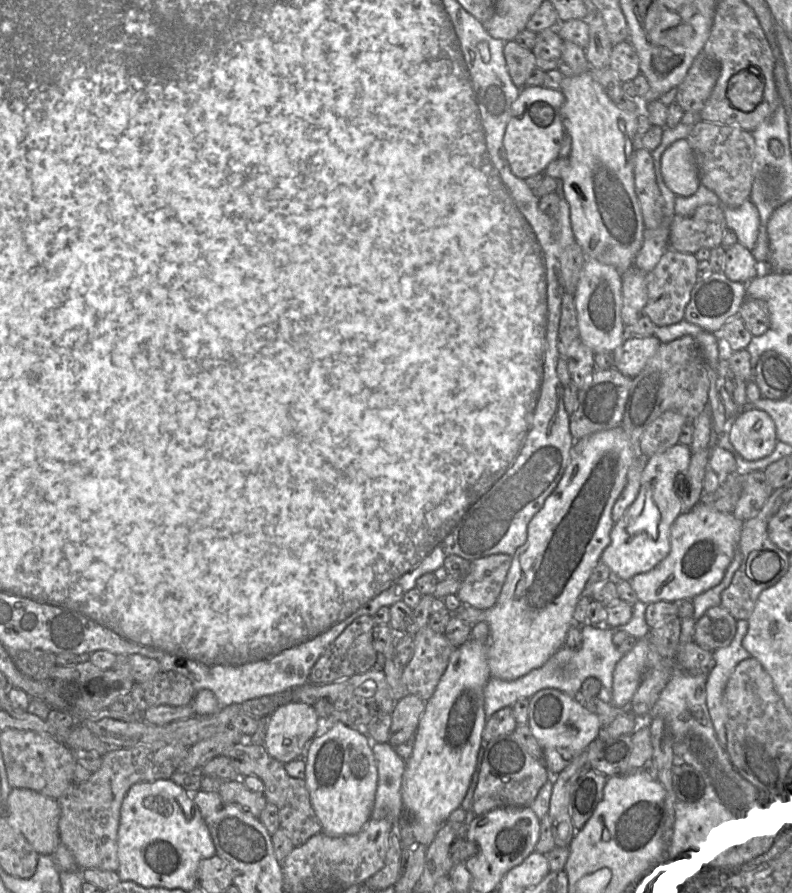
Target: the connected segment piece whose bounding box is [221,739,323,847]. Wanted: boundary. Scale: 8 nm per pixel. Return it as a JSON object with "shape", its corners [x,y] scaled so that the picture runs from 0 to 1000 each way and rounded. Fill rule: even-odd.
{"shape":[[[311,828],[287,838],[279,845],[293,851],[304,869],[322,869],[333,876],[333,890],[338,898],[351,905],[354,925],[362,932],[371,948],[381,947],[393,937],[408,931],[405,922],[394,904],[386,875],[367,870],[360,861],[360,856],[342,848],[332,833],[317,833]]]}

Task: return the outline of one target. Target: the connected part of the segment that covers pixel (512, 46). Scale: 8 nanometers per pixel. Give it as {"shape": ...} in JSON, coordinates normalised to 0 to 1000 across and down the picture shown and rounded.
{"shape":[[[643,46],[636,52],[636,64],[648,93],[657,100],[662,99],[677,76],[676,62],[653,47]]]}

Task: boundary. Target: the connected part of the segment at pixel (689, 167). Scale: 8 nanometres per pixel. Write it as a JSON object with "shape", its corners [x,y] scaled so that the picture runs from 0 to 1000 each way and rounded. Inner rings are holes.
{"shape":[[[866,156],[852,158],[838,169],[833,188],[841,208],[855,219],[875,218],[885,207],[878,174]]]}

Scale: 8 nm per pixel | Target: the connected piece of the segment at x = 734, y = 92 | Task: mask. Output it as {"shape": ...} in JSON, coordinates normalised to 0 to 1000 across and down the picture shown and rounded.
{"shape":[[[944,78],[923,85],[918,95],[918,109],[924,118],[939,125],[952,123],[962,113],[965,92]]]}

